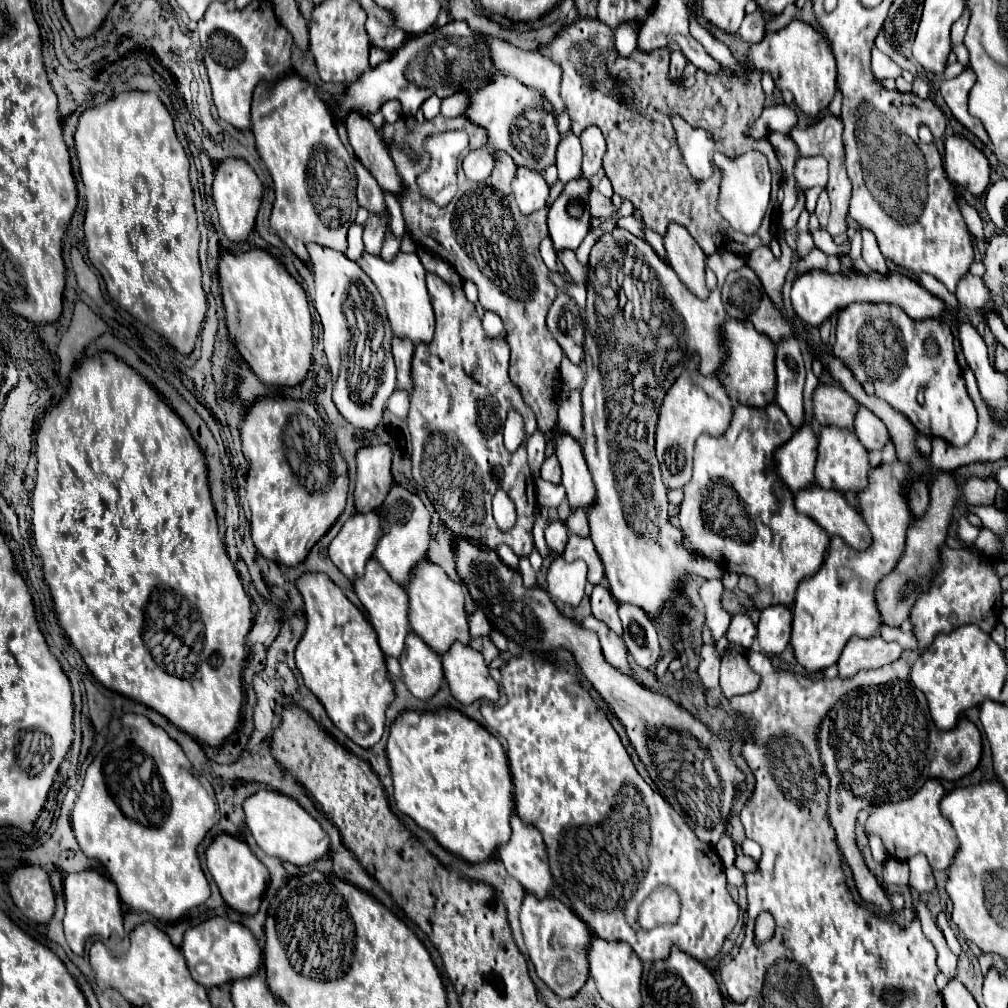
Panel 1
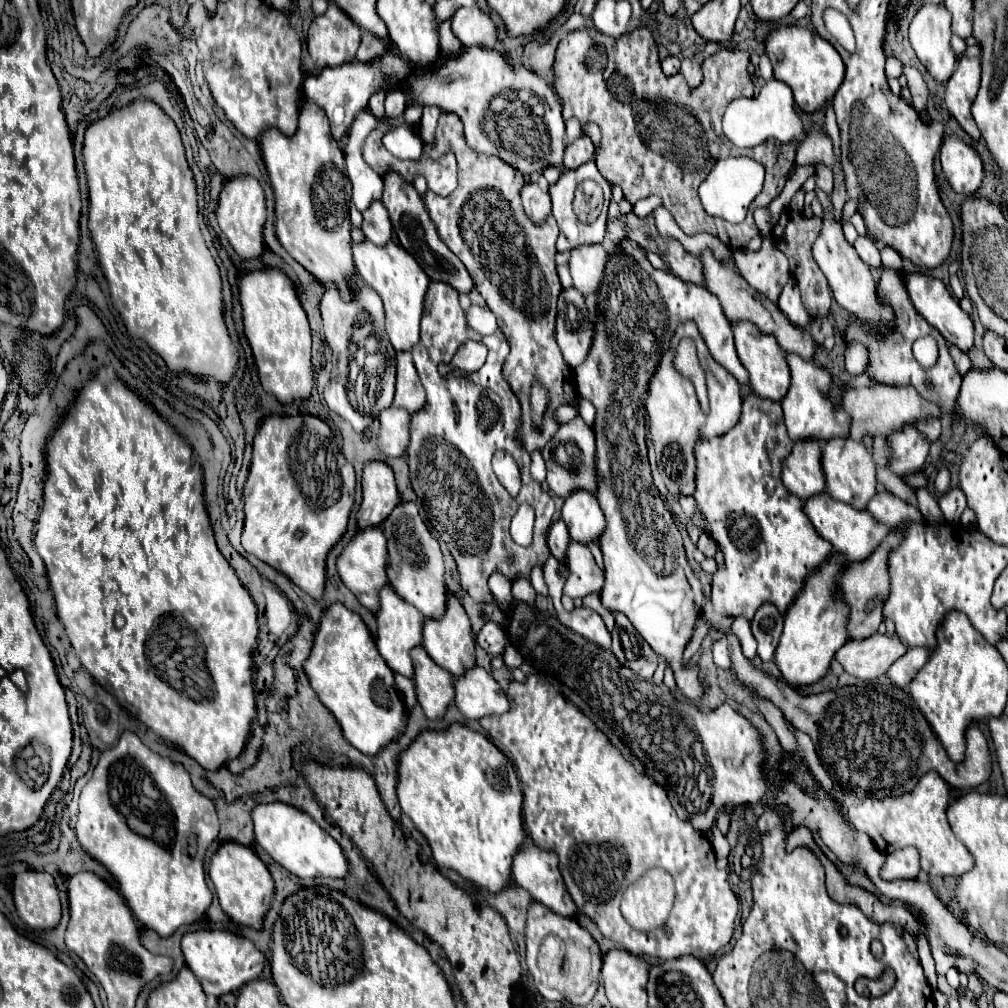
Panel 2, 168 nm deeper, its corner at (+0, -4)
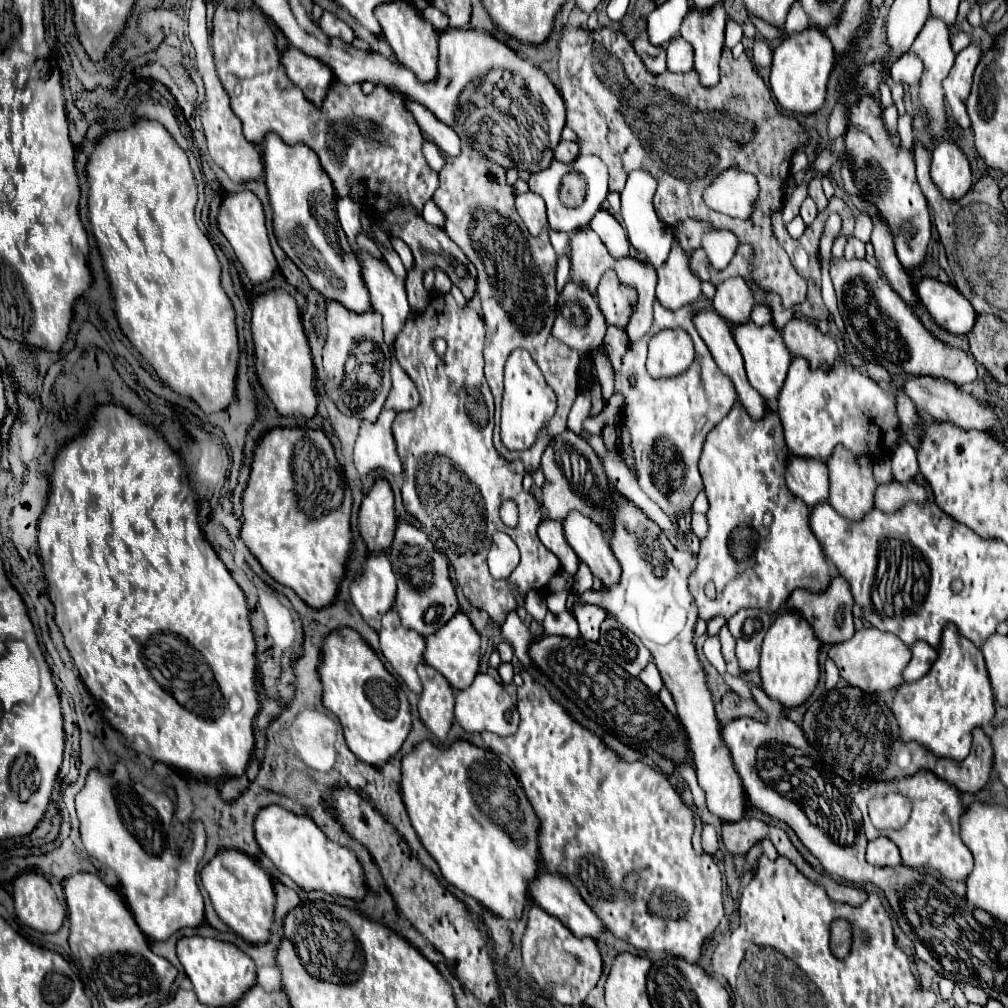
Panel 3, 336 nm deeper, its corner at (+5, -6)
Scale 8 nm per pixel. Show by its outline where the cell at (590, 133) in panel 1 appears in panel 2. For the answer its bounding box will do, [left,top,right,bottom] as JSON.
[563,136,595,170]

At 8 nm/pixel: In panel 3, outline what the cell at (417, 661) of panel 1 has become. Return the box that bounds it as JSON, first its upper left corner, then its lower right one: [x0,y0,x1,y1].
[418,664,454,742]

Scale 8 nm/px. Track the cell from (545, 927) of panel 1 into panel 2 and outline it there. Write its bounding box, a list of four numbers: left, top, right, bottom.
[525,902,601,1004]

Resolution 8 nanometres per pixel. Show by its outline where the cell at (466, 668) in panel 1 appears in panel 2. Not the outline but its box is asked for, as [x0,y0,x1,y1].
[453,666,509,720]

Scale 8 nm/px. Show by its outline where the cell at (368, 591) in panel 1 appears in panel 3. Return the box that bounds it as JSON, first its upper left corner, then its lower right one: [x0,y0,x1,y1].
[380,610,426,694]

